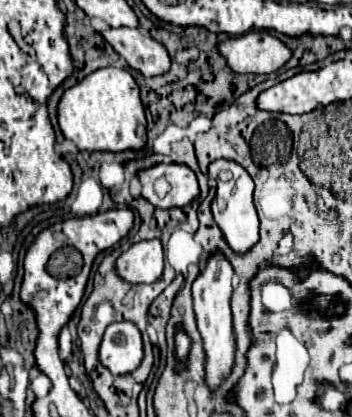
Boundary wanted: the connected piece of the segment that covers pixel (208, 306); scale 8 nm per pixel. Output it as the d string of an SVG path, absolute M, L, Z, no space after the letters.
M212 252L192 284L194 312L206 350L206 382L212 388L218 386L220 380L230 372L234 360L234 334L232 334L232 314L230 314L232 278L234 278L234 270L226 260L226 256L222 252Z

